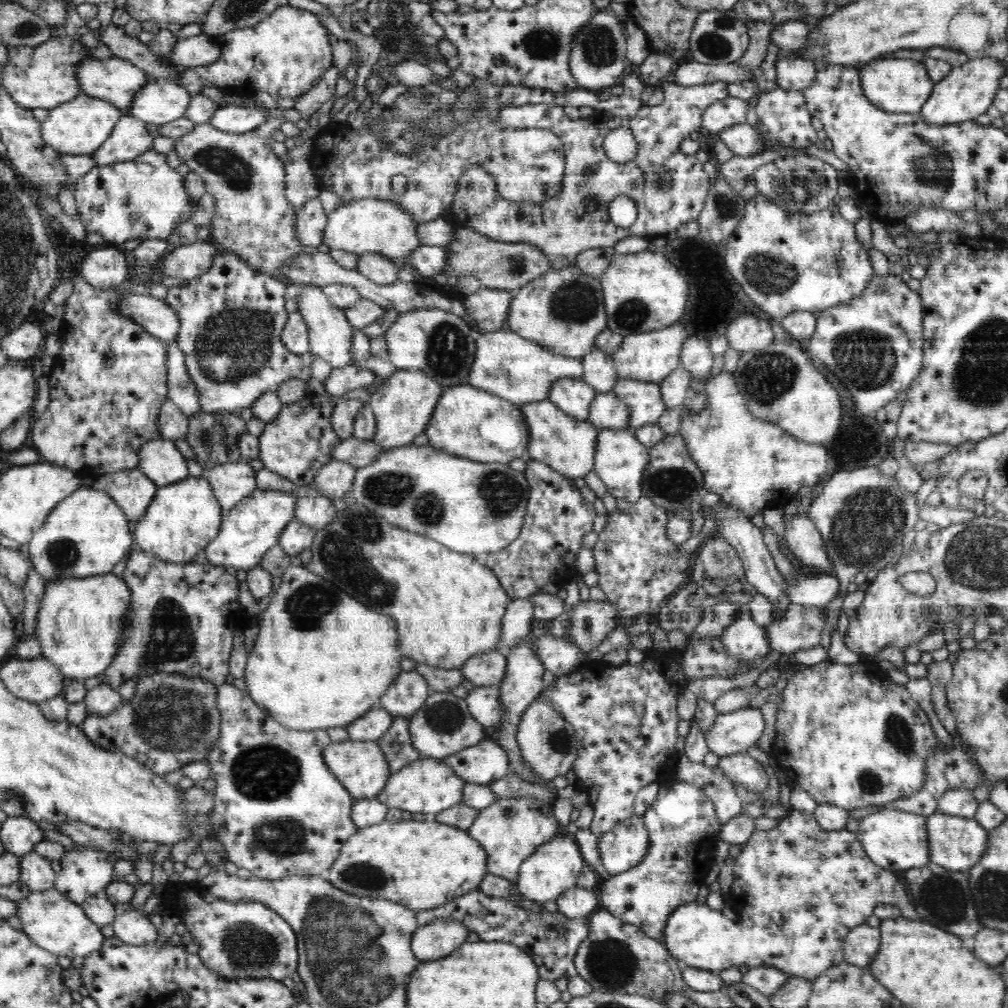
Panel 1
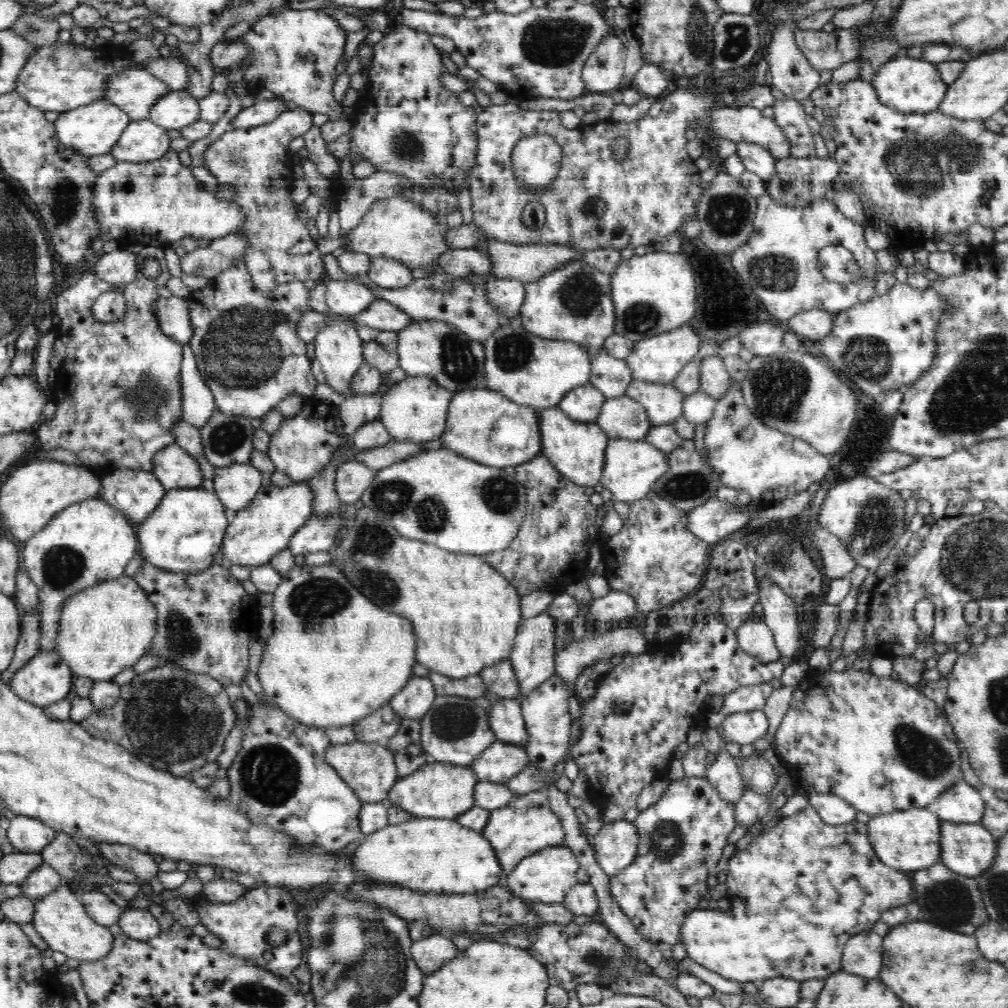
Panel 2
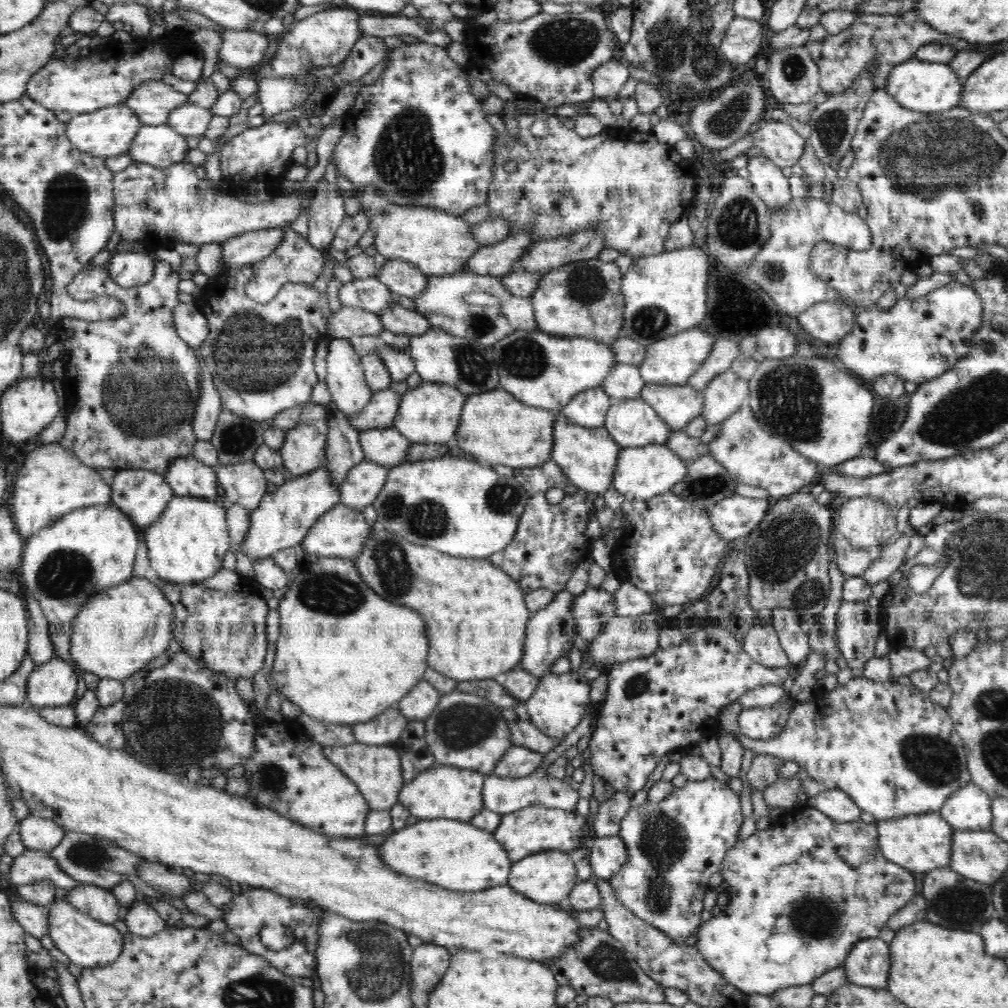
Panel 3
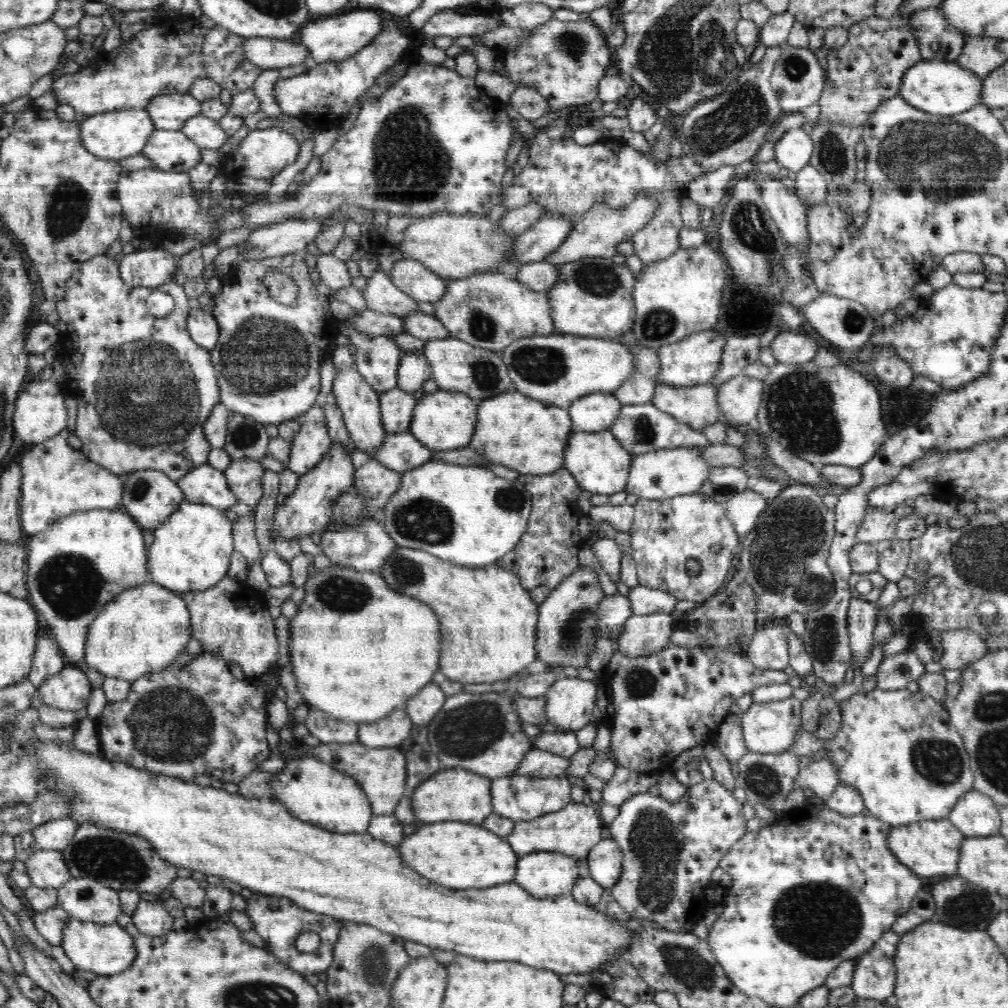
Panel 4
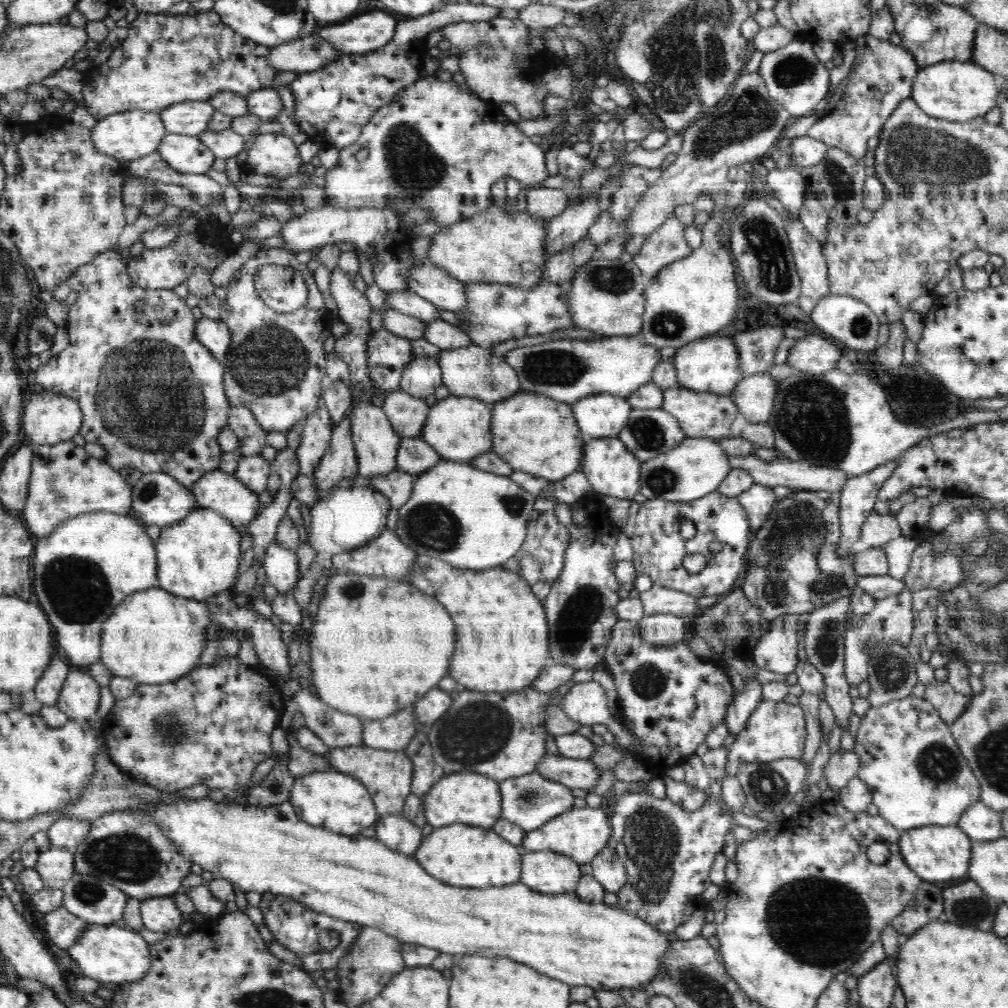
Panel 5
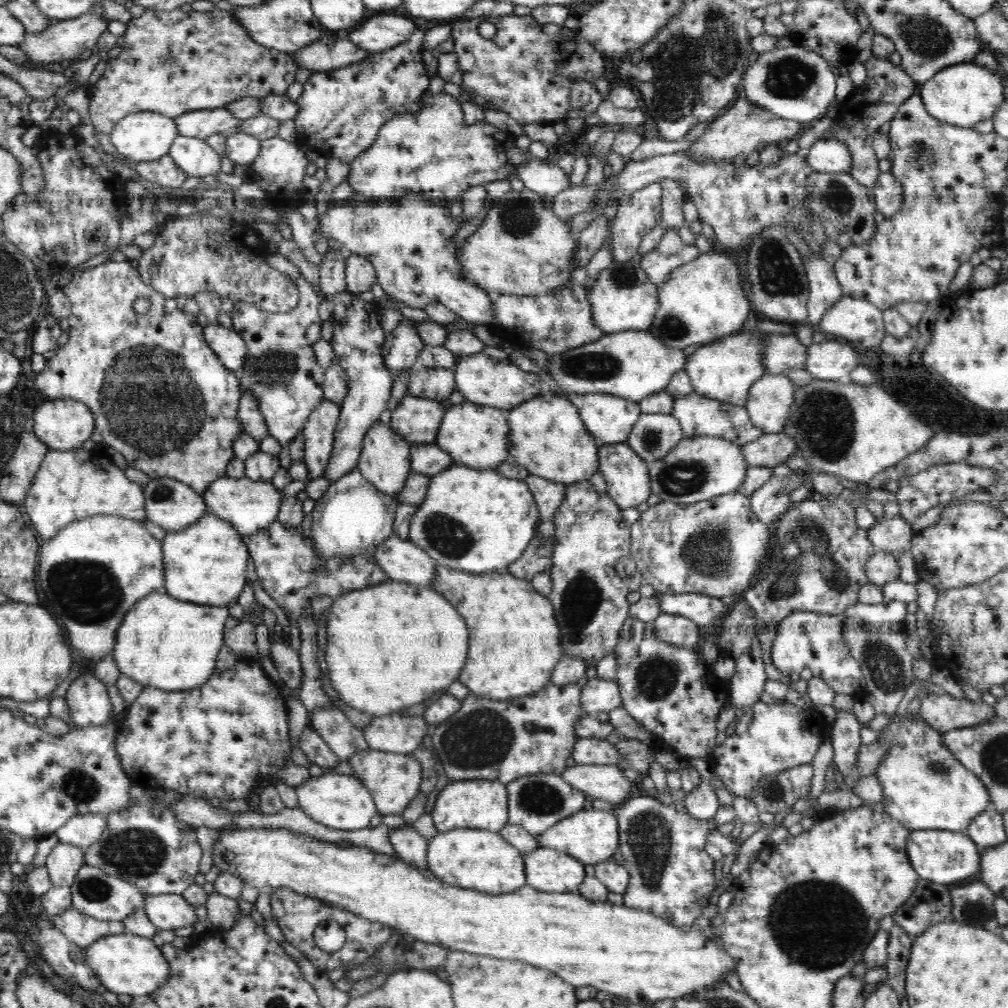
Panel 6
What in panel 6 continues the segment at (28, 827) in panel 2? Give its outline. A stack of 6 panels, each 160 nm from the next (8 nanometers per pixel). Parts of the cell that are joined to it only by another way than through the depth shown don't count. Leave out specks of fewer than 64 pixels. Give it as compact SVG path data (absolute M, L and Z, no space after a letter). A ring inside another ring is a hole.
M99 813L76 814L60 828L57 828L55 834L59 838L59 842L87 848L102 836L106 823L106 815Z

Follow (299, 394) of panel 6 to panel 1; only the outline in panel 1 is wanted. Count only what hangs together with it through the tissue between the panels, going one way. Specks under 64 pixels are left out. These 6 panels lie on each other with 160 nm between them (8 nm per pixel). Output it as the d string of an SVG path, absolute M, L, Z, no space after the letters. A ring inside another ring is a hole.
M221 252L213 258L204 274L168 288L164 299L179 315L180 321L174 341L184 353L188 376L200 390L200 409L203 412L239 414L243 409L252 408L260 396L277 392L285 380L296 378L308 384L313 376L311 366L305 366L300 355L290 353L281 339L281 330L289 316L284 309L284 292L289 285L289 281L256 272L237 254Z

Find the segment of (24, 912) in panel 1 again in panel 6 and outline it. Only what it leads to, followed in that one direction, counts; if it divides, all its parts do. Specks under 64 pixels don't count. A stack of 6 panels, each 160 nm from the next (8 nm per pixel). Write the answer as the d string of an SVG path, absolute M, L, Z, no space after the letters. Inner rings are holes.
M125 932L122 935L106 936L85 948L86 961L95 972L95 977L110 992L134 996L150 996L171 975L167 960L153 940Z

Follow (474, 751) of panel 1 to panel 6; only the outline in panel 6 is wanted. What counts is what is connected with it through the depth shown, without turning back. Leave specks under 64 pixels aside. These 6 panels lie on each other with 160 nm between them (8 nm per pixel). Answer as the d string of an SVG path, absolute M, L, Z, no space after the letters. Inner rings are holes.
M577 764L567 766L561 777L592 798L600 798L617 807L634 794L638 782L628 781L623 768L616 765Z

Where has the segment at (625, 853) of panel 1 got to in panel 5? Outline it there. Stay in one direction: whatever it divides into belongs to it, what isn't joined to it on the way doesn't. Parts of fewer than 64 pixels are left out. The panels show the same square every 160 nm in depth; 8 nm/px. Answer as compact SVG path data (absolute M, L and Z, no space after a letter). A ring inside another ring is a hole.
M604 847L591 860L593 878L607 891L618 893L628 879L627 870L623 860L616 851L609 847Z

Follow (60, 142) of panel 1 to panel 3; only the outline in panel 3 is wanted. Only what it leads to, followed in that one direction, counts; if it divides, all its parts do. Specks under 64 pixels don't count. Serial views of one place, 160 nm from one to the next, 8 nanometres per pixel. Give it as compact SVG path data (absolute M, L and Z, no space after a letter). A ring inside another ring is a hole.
M124 103L111 107L101 108L99 111L73 114L67 123L65 135L67 139L81 151L88 152L92 156L108 158L120 156L128 152L130 143L142 126L140 119Z

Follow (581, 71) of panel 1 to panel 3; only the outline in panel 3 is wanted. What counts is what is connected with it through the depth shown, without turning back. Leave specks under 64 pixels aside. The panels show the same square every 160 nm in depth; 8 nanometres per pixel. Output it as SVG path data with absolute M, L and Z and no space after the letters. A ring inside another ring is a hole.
M616 58L600 64L600 67L592 71L591 76L595 98L605 100L614 98L627 81L629 74L628 68Z

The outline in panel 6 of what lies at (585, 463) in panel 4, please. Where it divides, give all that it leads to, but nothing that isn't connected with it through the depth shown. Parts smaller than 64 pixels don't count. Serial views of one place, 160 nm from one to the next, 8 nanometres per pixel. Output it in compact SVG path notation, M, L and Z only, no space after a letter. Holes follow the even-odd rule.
M627 443L599 447L598 472L606 480L607 495L621 508L637 507L651 494L650 464Z

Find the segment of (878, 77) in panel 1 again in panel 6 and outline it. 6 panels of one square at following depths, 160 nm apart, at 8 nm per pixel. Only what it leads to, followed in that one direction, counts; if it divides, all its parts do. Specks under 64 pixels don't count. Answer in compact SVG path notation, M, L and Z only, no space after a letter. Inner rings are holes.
M973 62L943 68L931 79L921 83L919 95L930 115L957 127L971 127L980 120L991 118L1006 99L1002 79L986 67Z

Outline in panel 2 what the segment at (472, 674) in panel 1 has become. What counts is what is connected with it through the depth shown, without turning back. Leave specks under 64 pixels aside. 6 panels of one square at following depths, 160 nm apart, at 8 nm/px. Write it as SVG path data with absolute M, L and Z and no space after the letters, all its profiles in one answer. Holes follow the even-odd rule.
M508 659L493 664L490 668L480 670L479 676L490 692L504 698L517 698L519 682L515 679L514 668Z

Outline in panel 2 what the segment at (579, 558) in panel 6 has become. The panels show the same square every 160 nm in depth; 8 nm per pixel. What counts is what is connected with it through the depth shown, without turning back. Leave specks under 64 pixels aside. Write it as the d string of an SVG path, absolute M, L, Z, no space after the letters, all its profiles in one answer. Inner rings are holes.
M542 612L523 619L517 630L514 646L507 659L512 663L516 674L515 679L519 682L519 693L516 699L520 701L555 674L555 623L554 618Z

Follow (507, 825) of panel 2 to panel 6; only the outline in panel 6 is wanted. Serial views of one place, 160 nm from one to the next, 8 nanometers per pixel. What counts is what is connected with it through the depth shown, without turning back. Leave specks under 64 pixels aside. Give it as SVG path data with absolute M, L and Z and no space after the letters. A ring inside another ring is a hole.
M582 809L566 819L559 820L553 827L536 836L538 847L553 848L577 857L582 864L598 864L612 859L619 845L619 826L613 810Z

